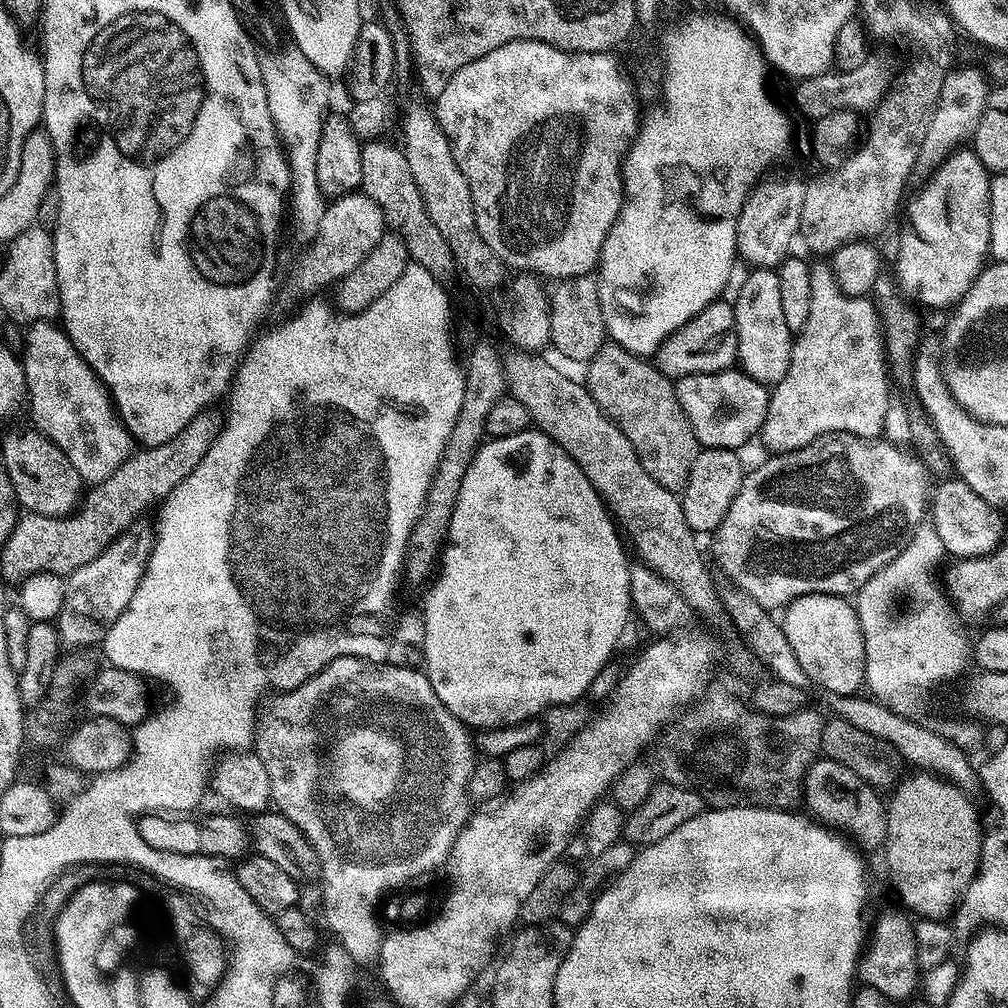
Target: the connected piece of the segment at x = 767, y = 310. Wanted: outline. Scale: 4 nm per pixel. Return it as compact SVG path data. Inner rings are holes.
M753 267L734 305L739 367L747 376L765 386L775 386L778 382L782 382L782 378L786 378L786 370L790 370L794 334L790 326L786 326L786 318L782 315L779 292L778 274L775 270Z

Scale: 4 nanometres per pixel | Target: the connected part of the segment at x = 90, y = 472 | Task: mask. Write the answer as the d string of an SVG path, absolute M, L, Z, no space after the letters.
M35 320L23 329L23 333L22 361L26 378L26 408L32 411L31 423L65 452L84 482L89 485L101 484L107 476L114 474L114 470L118 470L118 466L122 466L134 451L134 442L120 423L107 389L78 354L59 323Z

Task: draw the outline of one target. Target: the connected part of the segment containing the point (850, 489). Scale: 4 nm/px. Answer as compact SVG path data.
M825 432L814 442L802 446L798 450L778 452L769 455L765 464L745 475L738 494L734 494L734 502L730 502L730 510L726 510L726 518L716 528L712 544L712 552L716 555L719 569L727 573L742 590L746 590L755 602L769 610L783 609L791 600L802 598L806 594L834 594L845 598L859 592L860 587L878 570L882 570L912 540L917 528L925 523L926 513L930 508L930 483L928 484L928 468L907 447L894 444L890 440L875 436L855 436L849 432Z

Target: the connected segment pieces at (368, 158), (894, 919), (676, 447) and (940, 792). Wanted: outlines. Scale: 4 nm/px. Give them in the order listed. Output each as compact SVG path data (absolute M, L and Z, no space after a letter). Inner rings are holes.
M368 138L360 145L362 152L362 182L360 188L365 196L374 198L383 210L385 225L400 236L408 250L411 263L421 264L430 274L444 278L454 268L452 255L448 253L446 238L430 222L426 214L426 202L410 174L410 162L406 162L403 147L387 144L384 138Z
M903 911L888 912L876 924L876 930L871 931L870 941L867 943L858 965L858 976L867 987L873 988L877 994L886 997L888 1001L908 1000L912 995L917 995L922 984L922 969L918 962L918 946L916 945L916 929L913 921Z
M611 342L604 343L602 350L598 350L598 354L594 354L594 358L587 361L586 368L588 368L588 380L586 379L588 393L615 422L618 430L622 430L622 434L630 438L630 446L634 446L642 466L646 466L646 474L650 474L654 482L666 486L666 490L677 494L683 493L690 478L690 466L694 466L694 458L698 458L702 446L678 402L675 383L664 376L655 363L649 362L643 356L630 354L622 346Z
M928 770L913 772L913 776L906 777L900 785L897 783L891 789L892 797L887 797L888 821L882 851L884 860L892 871L892 884L896 887L901 902L905 904L903 907L909 913L917 912L915 915L920 918L943 920L955 913L961 896L976 873L982 850L982 816L981 813L976 813L971 798L960 789L963 787L959 783Z

